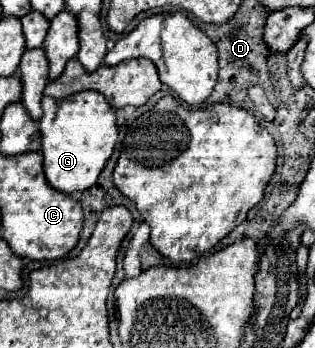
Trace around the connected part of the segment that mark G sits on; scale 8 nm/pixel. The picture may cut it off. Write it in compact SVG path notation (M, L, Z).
M80 91L66 99L42 97L42 109L44 117L40 119L40 151L44 155L44 173L50 187L60 189L62 193L74 193L92 187L116 145L118 129L112 107L100 93Z

